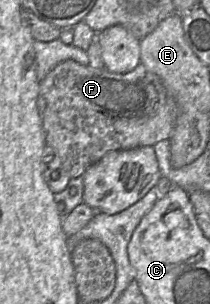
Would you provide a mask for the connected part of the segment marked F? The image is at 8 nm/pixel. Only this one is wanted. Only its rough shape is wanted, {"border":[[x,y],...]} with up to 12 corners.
{"border":[[68,59],[40,82],[71,178],[169,139],[177,105],[141,62]]}

